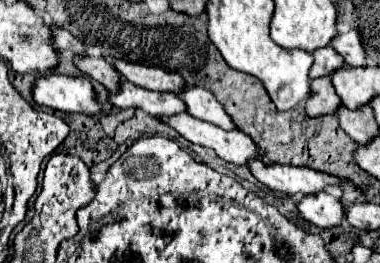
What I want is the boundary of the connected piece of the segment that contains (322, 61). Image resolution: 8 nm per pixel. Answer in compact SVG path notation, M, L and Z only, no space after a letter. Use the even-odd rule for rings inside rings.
M332 46L320 48L318 52L312 52L312 54L314 54L314 68L310 72L312 80L322 78L322 76L332 76L338 68L346 66L344 58Z

